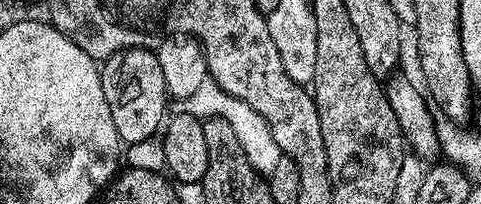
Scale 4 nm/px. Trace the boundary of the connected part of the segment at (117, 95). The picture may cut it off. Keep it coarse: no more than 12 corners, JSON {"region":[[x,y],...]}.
{"region":[[124,49],[100,72],[119,142],[163,128],[157,52]]}

